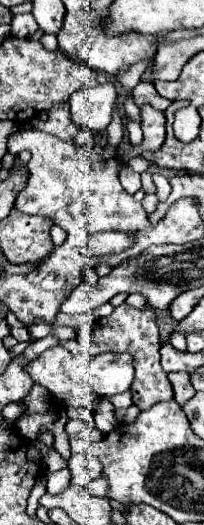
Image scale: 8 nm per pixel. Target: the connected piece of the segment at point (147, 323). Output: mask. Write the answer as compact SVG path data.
M119 305L115 307L115 311L109 317L101 317L93 323L89 323L87 331L81 331L77 337L79 345L83 349L87 349L93 355L99 353L129 353L133 357L133 367L135 367L135 379L131 383L131 393L133 393L133 405L137 405L139 409L149 409L151 405L159 403L159 401L169 401L173 399L173 391L171 391L171 383L167 379L167 373L161 371L159 365L159 325L155 321L155 315L151 309L133 309L129 305Z

